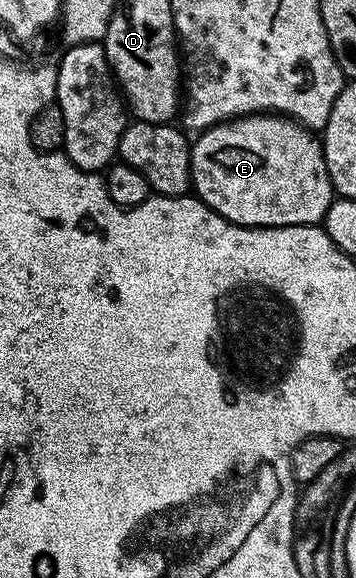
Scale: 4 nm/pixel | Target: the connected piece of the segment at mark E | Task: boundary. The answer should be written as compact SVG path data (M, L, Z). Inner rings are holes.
M253 114L251 116L237 116L234 120L222 120L212 128L205 128L199 133L197 140L191 141L190 147L192 157L190 166L192 167L192 187L196 199L208 208L215 210L222 218L226 218L231 224L242 224L249 228L285 228L295 224L319 225L328 213L334 199L334 189L332 179L326 170L326 158L324 157L324 145L319 139L316 140L311 131L302 124L297 124L295 120L279 114Z

